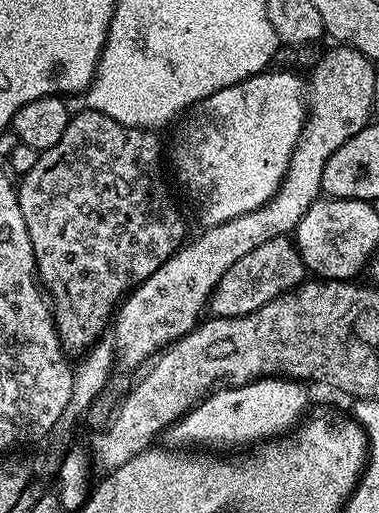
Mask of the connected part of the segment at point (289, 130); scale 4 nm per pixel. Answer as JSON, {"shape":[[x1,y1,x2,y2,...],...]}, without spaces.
{"shape":[[267,68,195,102,185,115,186,123,174,138,174,174,194,201,203,227,219,226,259,210,278,191,288,172,294,146,306,122,308,102,304,97,303,79,301,82,290,70,273,70]]}

